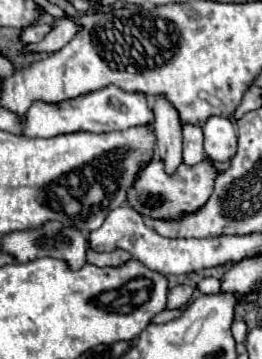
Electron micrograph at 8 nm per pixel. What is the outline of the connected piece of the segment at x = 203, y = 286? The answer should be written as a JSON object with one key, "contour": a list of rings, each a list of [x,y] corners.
{"contour":[[[203,278],[197,284],[197,290],[201,290],[203,294],[215,294],[215,292],[219,292],[219,286],[221,286],[221,282],[217,278]]]}

